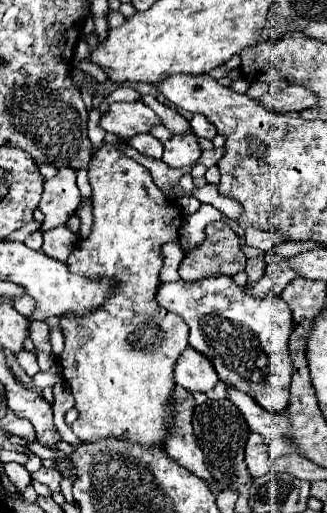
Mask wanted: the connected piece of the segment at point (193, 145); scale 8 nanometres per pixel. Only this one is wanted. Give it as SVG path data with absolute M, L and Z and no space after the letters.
M175 135L171 141L167 141L163 145L165 145L163 163L167 163L169 167L175 167L175 169L193 167L201 157L201 149L193 135L185 135L185 137Z

